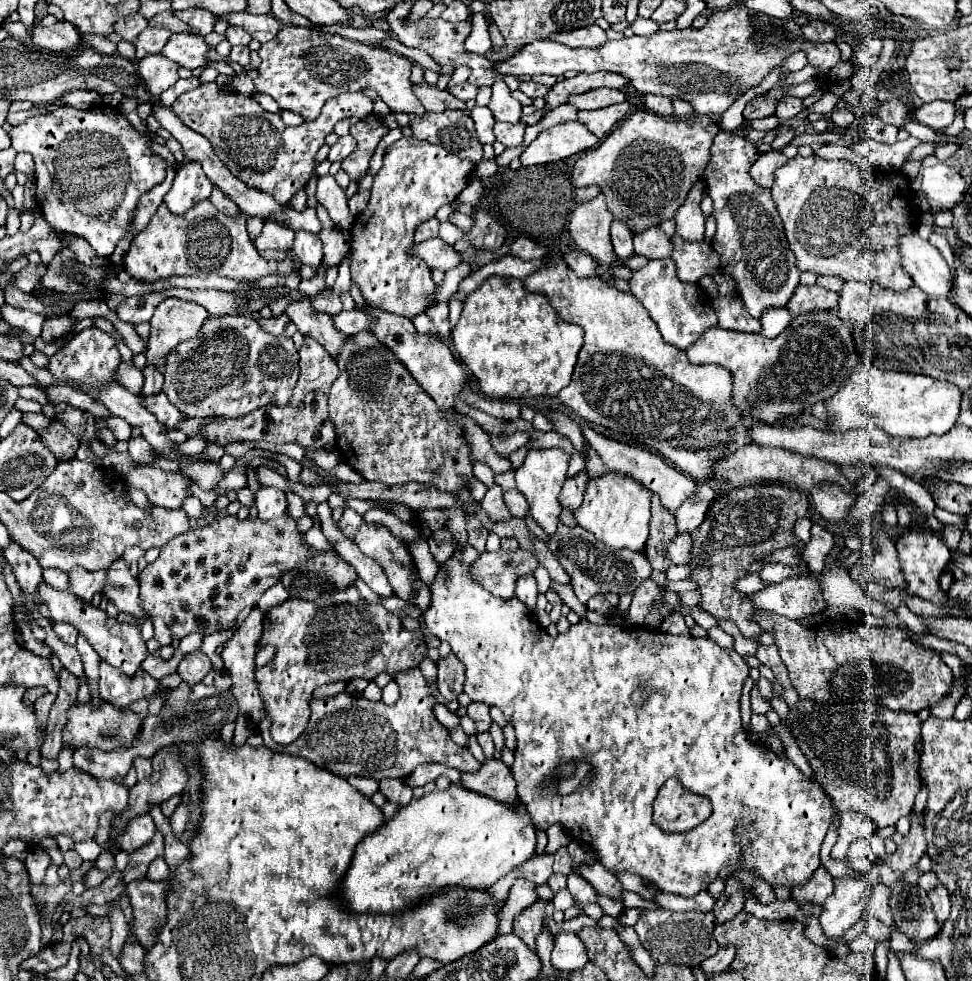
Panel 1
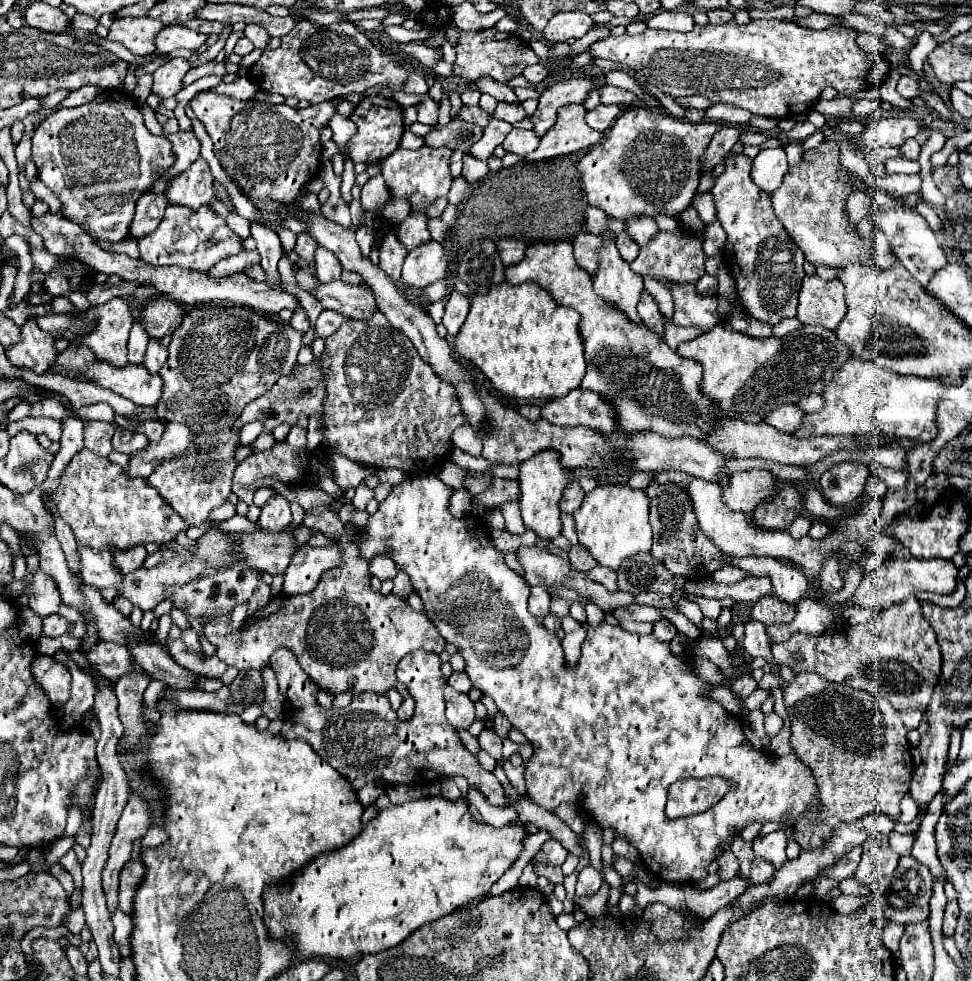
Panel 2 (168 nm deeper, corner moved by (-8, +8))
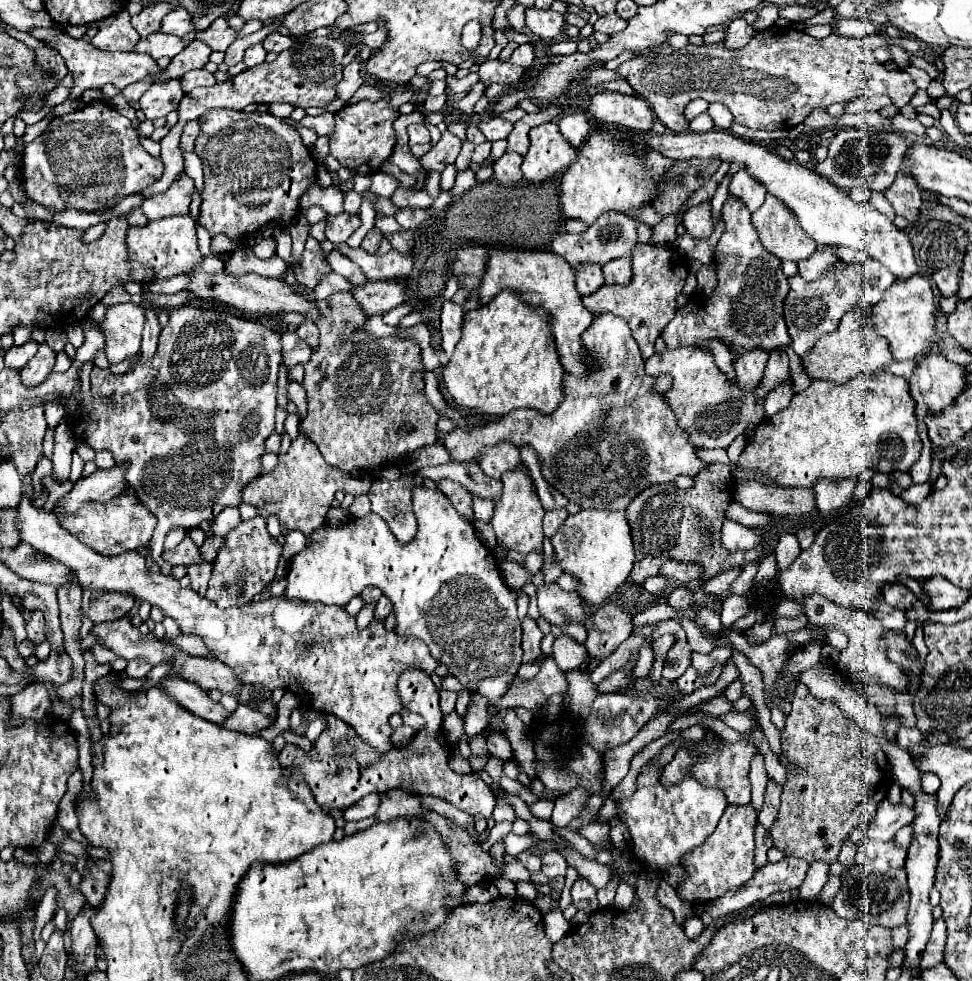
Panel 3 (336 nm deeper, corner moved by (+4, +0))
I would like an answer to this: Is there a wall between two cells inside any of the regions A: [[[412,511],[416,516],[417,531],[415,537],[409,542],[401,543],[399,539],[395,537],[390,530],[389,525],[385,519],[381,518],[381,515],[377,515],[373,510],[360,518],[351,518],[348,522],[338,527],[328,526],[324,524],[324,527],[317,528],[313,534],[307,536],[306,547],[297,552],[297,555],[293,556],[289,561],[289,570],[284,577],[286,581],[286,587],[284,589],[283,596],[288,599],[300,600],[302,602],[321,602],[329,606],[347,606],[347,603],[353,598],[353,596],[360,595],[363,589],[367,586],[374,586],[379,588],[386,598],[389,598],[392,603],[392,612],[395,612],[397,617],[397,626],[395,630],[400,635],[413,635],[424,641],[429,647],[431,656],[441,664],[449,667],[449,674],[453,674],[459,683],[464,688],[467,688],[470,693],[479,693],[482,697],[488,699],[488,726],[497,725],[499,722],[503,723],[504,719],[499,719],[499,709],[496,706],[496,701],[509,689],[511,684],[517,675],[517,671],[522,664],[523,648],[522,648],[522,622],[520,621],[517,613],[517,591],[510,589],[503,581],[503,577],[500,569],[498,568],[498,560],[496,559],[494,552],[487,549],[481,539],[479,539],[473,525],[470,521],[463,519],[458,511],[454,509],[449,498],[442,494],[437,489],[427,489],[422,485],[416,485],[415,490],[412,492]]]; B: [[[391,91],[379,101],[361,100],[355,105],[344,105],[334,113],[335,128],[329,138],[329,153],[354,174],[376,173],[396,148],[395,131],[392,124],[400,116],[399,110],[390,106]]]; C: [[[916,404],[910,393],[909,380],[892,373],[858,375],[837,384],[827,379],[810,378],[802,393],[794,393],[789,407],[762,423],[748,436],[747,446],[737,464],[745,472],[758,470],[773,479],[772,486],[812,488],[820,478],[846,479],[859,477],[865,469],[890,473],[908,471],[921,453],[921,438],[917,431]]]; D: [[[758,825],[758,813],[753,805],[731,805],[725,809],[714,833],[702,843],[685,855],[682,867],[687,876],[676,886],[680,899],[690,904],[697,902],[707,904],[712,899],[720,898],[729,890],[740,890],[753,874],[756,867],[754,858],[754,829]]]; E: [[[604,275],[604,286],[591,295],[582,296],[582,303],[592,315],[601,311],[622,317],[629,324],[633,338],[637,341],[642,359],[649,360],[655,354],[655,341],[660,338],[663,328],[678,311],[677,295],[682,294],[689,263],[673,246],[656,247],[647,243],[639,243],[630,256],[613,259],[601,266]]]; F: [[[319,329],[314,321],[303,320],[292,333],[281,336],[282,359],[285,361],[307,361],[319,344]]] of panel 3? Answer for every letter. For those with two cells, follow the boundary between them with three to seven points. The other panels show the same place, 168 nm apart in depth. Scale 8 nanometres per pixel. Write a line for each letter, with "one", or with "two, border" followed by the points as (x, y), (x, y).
A: one
B: one
C: one
D: one
E: two, border (630, 256), (631, 278), (622, 285), (604, 284)
F: two, border (294, 333), (302, 338), (312, 349)

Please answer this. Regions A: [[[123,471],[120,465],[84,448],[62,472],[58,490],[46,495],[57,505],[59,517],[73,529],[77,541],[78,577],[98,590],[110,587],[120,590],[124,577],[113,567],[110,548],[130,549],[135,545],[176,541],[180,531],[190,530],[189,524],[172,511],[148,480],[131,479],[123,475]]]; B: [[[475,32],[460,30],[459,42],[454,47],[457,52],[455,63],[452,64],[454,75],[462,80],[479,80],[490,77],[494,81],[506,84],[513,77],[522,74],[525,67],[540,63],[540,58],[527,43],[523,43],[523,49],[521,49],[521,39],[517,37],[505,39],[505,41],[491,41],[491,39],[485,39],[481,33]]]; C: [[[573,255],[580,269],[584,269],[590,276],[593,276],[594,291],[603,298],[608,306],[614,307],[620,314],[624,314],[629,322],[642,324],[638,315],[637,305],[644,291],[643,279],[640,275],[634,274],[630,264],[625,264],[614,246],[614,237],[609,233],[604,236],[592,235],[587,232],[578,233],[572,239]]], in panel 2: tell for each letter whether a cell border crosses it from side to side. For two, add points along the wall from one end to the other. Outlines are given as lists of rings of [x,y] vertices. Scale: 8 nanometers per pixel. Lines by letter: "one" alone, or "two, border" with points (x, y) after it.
A: two, border (77, 544), (83, 543), (86, 546), (109, 550)
B: one
C: two, border (600, 236), (599, 265), (594, 276)

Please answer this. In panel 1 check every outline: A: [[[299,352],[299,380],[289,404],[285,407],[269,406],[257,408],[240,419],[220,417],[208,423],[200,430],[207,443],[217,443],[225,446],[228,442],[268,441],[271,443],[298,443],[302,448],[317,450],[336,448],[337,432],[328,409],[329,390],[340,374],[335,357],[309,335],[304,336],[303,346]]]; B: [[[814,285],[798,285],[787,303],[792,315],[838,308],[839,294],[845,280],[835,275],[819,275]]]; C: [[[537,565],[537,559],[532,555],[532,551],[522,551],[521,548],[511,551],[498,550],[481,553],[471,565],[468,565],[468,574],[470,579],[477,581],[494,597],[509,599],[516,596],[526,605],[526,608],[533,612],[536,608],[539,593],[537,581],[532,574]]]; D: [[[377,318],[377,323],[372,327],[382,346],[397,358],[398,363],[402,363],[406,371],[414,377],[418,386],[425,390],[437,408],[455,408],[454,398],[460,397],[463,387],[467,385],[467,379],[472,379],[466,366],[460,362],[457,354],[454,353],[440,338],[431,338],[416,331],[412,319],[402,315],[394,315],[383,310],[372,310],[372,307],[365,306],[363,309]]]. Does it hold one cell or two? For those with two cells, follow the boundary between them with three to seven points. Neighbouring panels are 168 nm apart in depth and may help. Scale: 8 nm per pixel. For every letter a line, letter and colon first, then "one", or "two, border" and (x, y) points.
A: one
B: two, border (817, 284), (834, 290), (838, 294)
C: two, border (531, 574), (524, 574), (515, 583), (515, 595)
D: one

